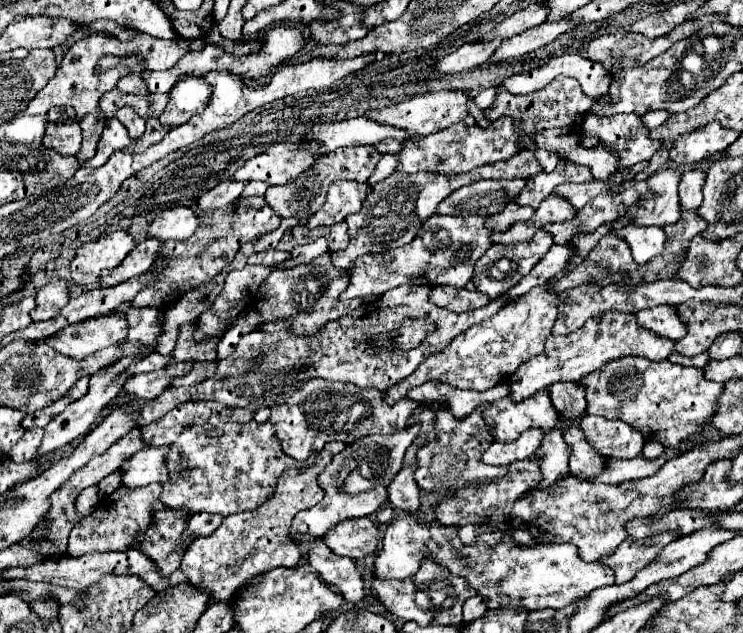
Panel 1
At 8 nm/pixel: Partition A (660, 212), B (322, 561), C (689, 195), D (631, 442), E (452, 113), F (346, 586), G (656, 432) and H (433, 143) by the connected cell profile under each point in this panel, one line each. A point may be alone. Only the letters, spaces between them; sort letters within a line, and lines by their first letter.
A
B F
C
D
E
G
H

